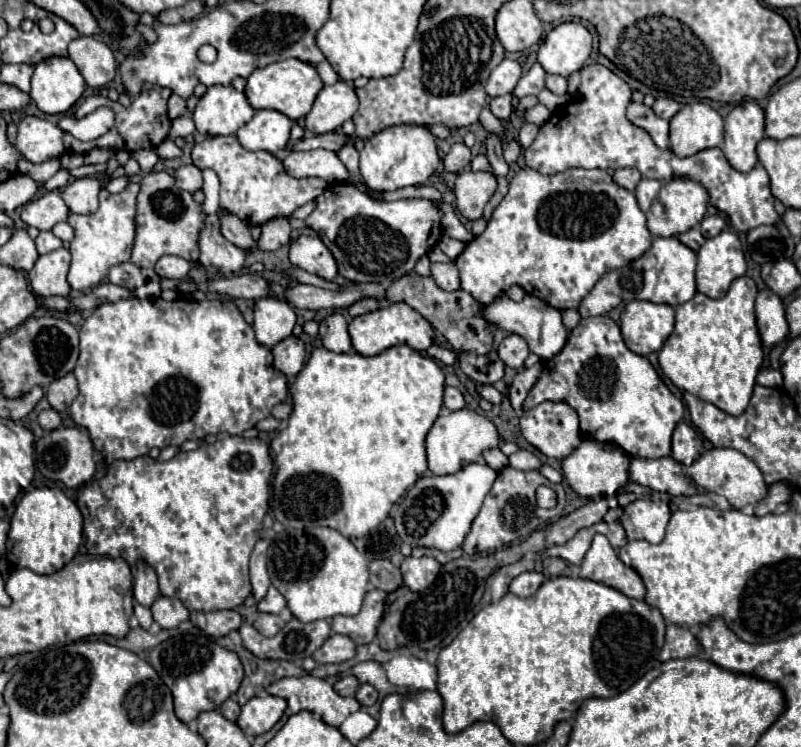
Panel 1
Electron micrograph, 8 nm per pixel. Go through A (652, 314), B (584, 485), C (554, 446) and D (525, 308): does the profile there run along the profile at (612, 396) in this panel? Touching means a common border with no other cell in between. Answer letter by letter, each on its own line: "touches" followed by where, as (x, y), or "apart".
A: touches (627, 346)
B: touches (608, 442)
C: touches (563, 402)
D: touches (560, 350)

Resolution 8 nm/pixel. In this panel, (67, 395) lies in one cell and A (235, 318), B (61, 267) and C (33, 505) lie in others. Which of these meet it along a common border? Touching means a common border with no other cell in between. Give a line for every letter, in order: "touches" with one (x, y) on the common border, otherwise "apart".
A: touches (78, 390)
B: apart
C: apart

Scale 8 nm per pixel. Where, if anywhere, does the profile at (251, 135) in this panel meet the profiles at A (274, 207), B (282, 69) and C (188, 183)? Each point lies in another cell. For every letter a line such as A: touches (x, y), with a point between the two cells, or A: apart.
A: touches (251, 150)
B: touches (276, 111)
C: apart

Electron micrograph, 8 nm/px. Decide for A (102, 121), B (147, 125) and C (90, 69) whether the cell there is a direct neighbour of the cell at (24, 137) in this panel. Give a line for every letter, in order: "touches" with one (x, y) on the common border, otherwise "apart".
A: touches (60, 128)
B: touches (63, 143)
C: apart

